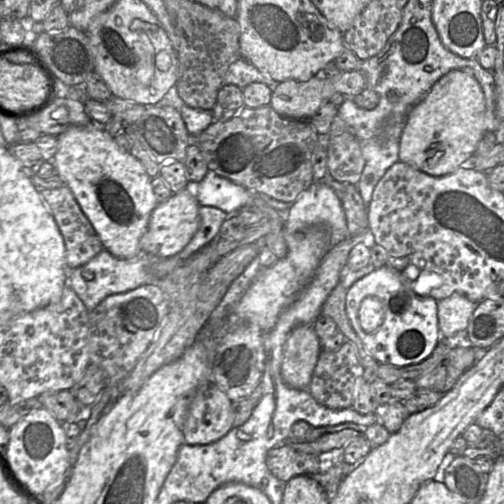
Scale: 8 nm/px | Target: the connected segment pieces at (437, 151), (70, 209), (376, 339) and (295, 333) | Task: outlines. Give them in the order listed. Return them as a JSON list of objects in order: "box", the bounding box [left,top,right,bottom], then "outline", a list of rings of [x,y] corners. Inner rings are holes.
[{"box":[399,70,485,177],"outline":[[[463,70],[448,72],[409,110],[400,137],[399,161],[434,177],[453,173],[474,155],[484,134],[484,118],[485,97],[479,82]]]},{"box":[39,186,104,270],"outline":[[[67,186],[39,191],[48,202],[63,237],[68,270],[86,264],[104,249],[95,229]]]},{"box":[346,266,440,367],"outline":[[[383,266],[356,281],[346,292],[346,315],[350,324],[361,340],[366,351],[379,363],[403,367],[418,364],[428,358],[440,342],[440,329],[438,323],[438,301],[429,296],[419,296],[410,289],[410,283],[417,279],[417,268],[408,266],[400,271],[392,267]],[[366,298],[377,298],[384,308],[384,319],[380,327],[366,333],[358,319],[360,305]]]},{"box":[281,325,321,390],"outline":[[[299,325],[288,335],[284,345],[281,377],[297,390],[307,390],[321,352],[320,338],[313,325]]]}]

